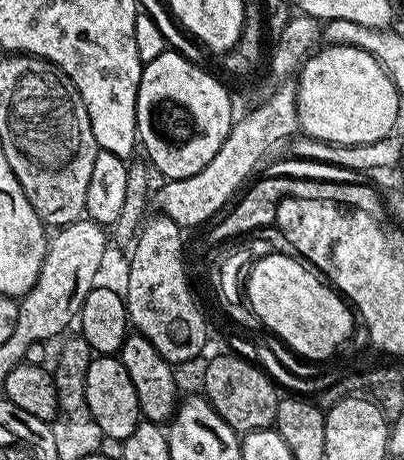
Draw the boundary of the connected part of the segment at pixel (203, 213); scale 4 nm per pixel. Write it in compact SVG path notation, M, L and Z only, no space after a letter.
M233 122L230 124L230 136L224 145L220 145L216 157L212 157L212 161L200 169L200 173L192 173L192 177L183 179L165 180L161 184L163 187L153 192L152 199L156 207L158 203L162 210L159 212L165 218L176 221L183 228L198 227L206 222L209 224L247 186L251 178L249 175L257 172L259 167L254 161L254 139L246 139L246 127L238 127Z

